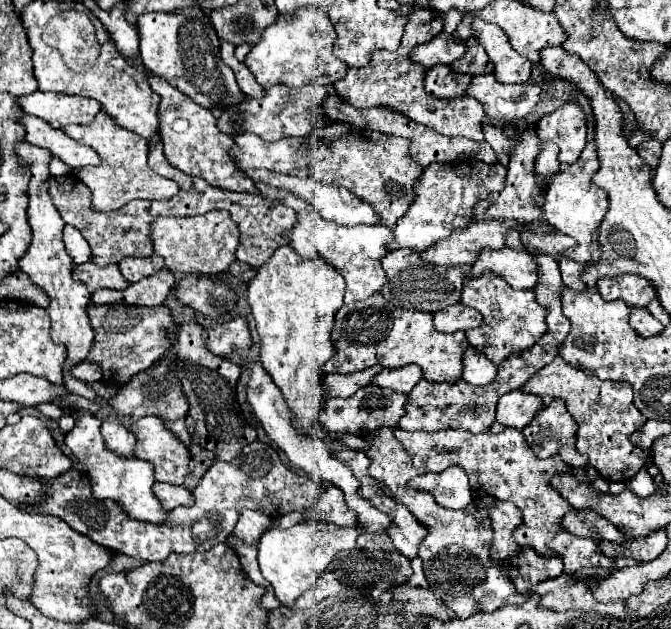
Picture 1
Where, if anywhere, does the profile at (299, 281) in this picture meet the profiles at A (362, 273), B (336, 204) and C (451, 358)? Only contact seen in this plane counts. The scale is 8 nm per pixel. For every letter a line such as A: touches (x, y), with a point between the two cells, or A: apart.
A: touches (325, 262)
B: apart
C: touches (331, 339)

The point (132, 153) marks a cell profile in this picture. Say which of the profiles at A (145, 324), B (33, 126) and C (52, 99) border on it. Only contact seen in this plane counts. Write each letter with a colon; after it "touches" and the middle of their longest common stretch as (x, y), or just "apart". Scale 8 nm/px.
A: apart
B: touches (87, 146)
C: touches (82, 123)

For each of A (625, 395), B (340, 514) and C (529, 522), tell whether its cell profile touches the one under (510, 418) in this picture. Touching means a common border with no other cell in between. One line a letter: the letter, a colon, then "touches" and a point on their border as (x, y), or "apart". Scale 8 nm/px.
A: touches (532, 394)
B: apart
C: touches (513, 427)

